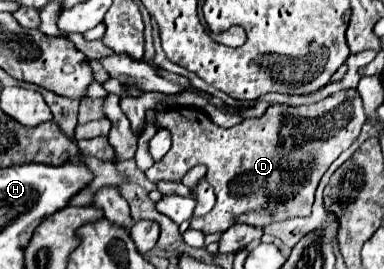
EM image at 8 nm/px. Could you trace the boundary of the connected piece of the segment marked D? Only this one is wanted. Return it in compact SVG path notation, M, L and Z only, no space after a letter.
M355 88L339 90L317 104L289 106L275 102L261 118L249 118L231 128L217 126L199 108L173 106L157 112L157 122L171 132L173 146L145 176L151 182L179 182L193 166L203 164L207 166L205 178L217 194L217 204L205 218L193 218L191 228L203 234L225 232L237 222L263 228L293 216L311 214L321 176L357 140L365 120L361 96Z

